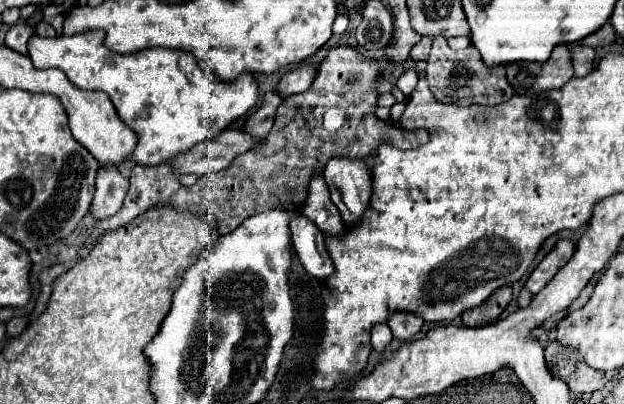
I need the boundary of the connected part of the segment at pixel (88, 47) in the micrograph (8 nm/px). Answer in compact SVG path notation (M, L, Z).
M97 31L81 33L81 35L71 35L71 37L53 37L53 39L43 39L39 35L33 35L29 39L29 57L37 69L61 69L73 85L79 89L93 89L93 91L103 91L109 95L113 101L119 117L139 135L139 145L133 153L133 161L141 165L151 165L157 167L161 163L167 163L175 159L177 155L193 149L201 141L217 137L225 127L229 127L233 121L239 117L247 115L259 97L257 83L251 73L243 73L237 77L237 81L225 83L211 73L203 71L197 65L197 59L185 51L173 51L173 49L145 49L137 51L131 55L119 55L101 45L101 35Z

